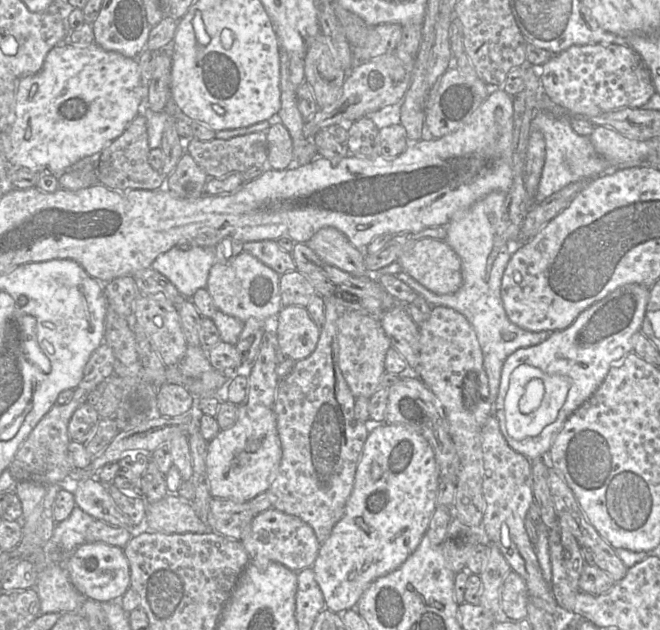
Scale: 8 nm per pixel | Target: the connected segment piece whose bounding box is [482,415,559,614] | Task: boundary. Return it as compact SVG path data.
M495 415L489 416L482 428L482 451L484 458L484 477L482 491L486 508L482 517L482 533L492 544L497 545L511 570L525 581L533 603L547 611L558 614L558 604L551 592L539 565L534 545L525 529L525 518L534 502L532 489L531 460L513 450L501 433Z

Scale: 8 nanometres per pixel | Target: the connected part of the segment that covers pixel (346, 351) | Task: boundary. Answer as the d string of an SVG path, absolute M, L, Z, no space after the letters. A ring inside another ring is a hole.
M350 310L341 313L337 320L338 364L343 378L353 396L369 399L380 387L380 379L386 372L385 356L391 347L380 321L366 312Z

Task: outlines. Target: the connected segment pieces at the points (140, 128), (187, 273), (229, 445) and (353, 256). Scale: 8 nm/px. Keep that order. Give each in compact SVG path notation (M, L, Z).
M137 115L127 129L110 142L96 158L97 182L116 190L144 189L157 190L163 184L163 175L148 162L150 147L148 143L146 117Z
M175 246L160 254L152 263L151 268L168 278L181 295L190 299L198 289L206 288L210 270L215 264L215 255L215 247L193 246L182 250Z
M239 404L235 423L220 429L208 443L206 471L211 497L249 502L269 490L281 459L281 442L272 408Z
M323 227L305 242L325 263L354 276L368 276L363 249L353 246L346 236L334 227Z

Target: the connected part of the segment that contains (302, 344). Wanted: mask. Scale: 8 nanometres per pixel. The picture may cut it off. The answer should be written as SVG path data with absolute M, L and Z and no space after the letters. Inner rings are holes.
M303 306L282 307L277 314L278 348L289 358L298 361L313 353L320 329Z

